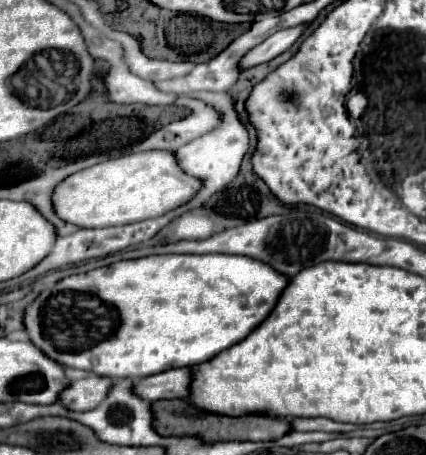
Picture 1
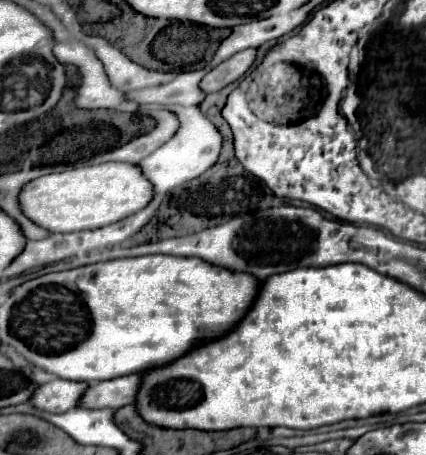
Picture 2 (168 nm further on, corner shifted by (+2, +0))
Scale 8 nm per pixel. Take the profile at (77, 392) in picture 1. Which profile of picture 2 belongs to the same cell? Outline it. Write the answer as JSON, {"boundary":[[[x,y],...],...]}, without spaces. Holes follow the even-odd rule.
{"boundary":[[[54,379],[50,383],[40,385],[40,391],[36,391],[36,399],[30,399],[30,403],[34,407],[40,407],[42,411],[66,413],[80,405],[86,389],[88,389],[88,383],[82,383],[82,381]]]}

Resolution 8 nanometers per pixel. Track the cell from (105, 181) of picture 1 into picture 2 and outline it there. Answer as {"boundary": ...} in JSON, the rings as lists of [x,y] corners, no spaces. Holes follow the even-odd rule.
{"boundary":[[[100,163],[44,175],[42,179],[30,181],[20,193],[24,215],[52,233],[106,227],[142,211],[152,199],[154,185],[146,179],[142,169],[132,163]]]}

